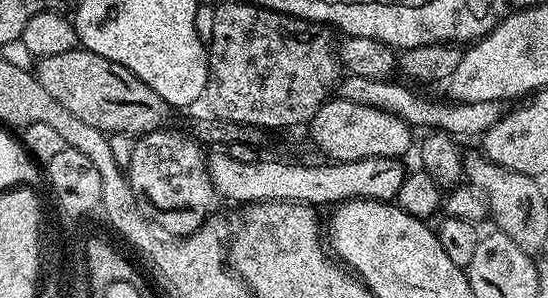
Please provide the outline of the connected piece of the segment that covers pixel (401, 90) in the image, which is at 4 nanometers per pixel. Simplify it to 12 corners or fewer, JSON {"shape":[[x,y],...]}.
{"shape":[[349,74],[341,96],[459,138],[484,135],[497,101],[437,102],[397,80]]}

